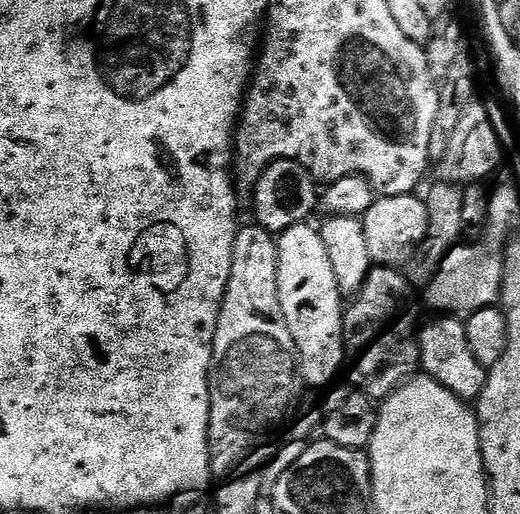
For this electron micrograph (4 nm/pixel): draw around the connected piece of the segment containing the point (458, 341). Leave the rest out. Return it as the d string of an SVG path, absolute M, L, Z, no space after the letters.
M436 315L433 321L419 326L420 369L431 377L446 391L465 403L472 403L479 398L488 378L488 370L478 359L474 359L474 351L470 351L470 343L466 343L466 327L464 321L456 315Z

